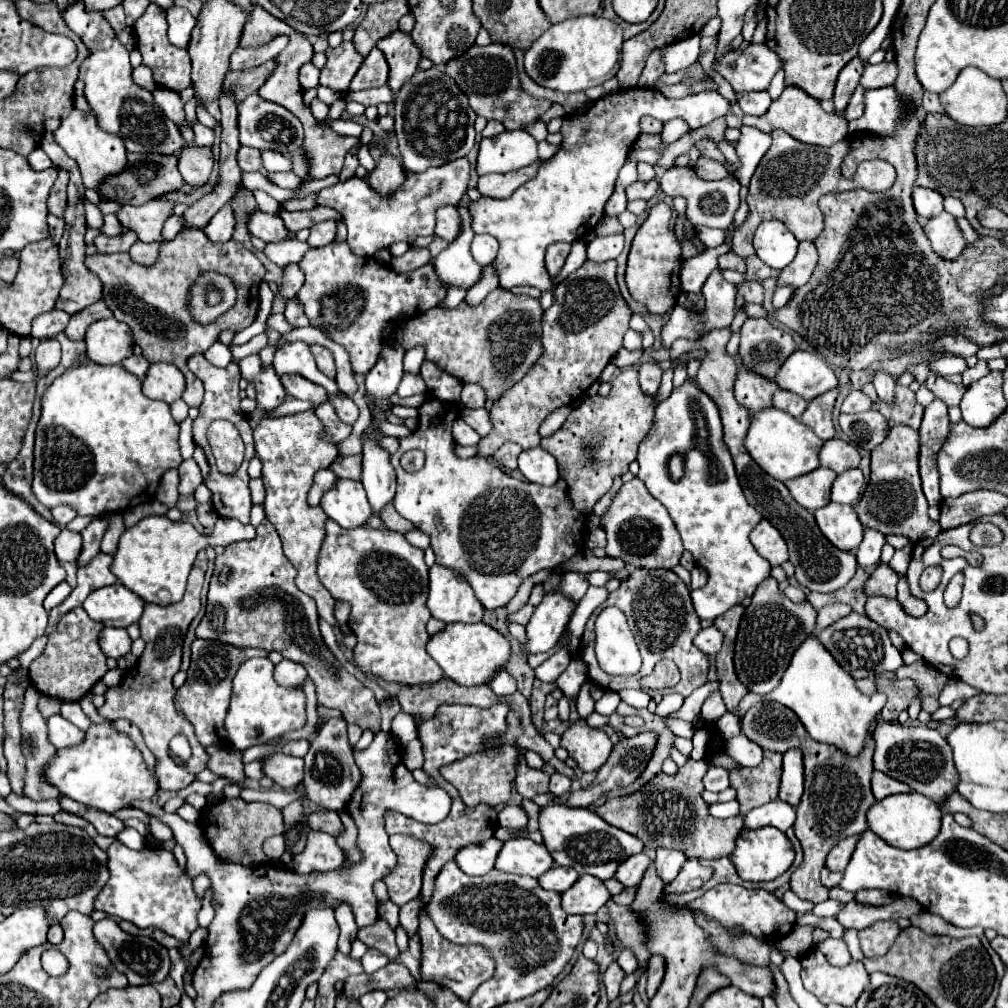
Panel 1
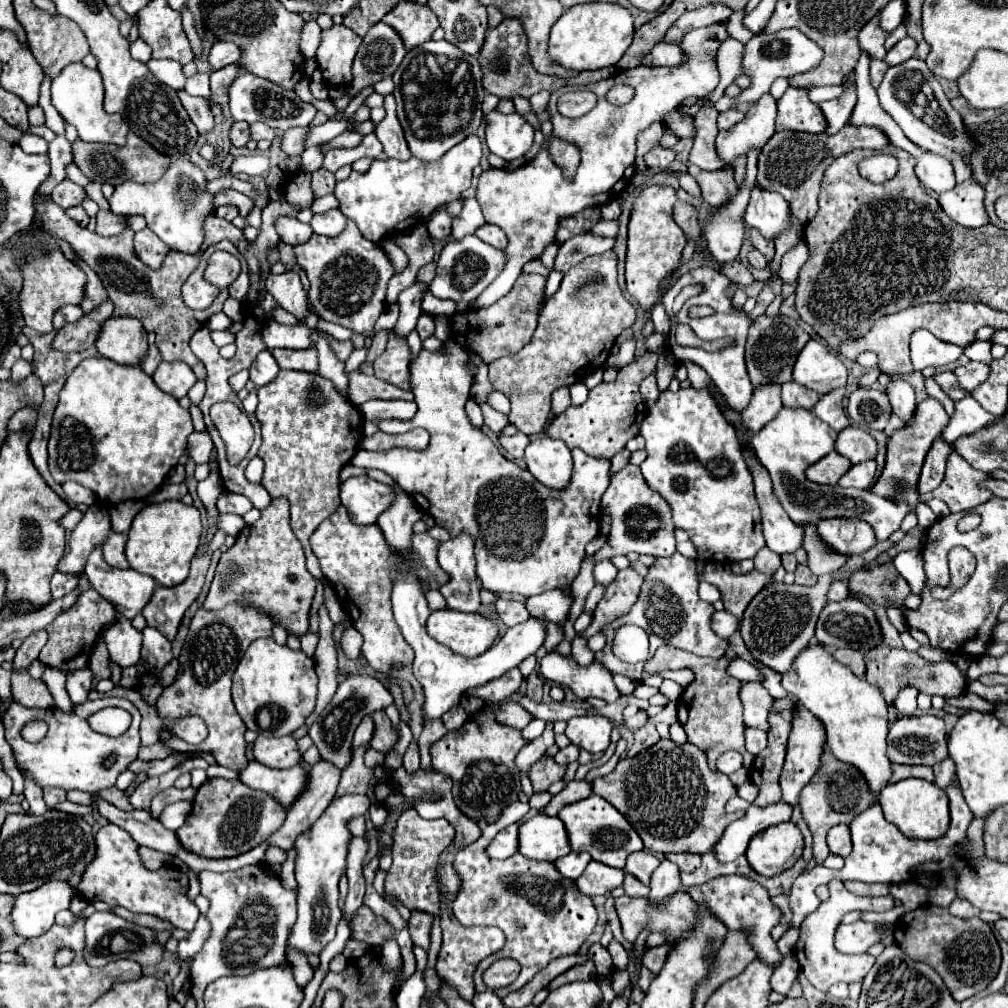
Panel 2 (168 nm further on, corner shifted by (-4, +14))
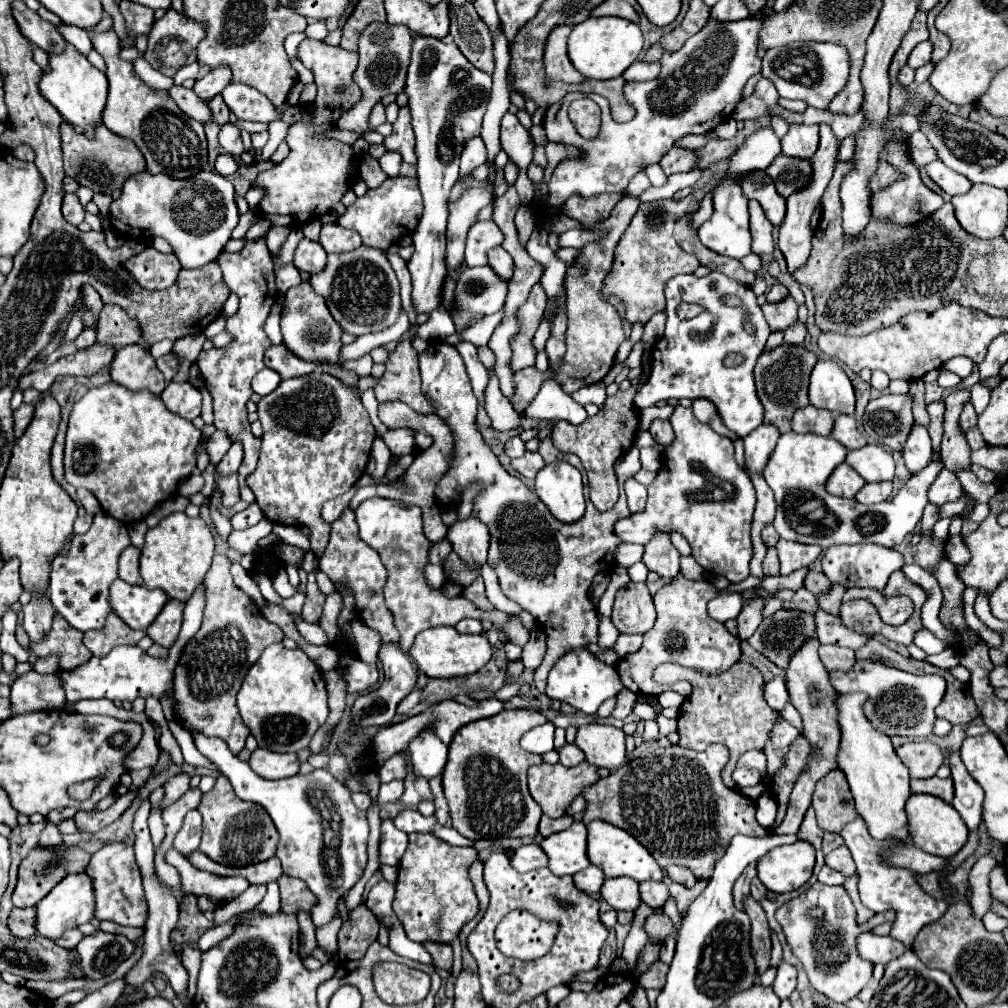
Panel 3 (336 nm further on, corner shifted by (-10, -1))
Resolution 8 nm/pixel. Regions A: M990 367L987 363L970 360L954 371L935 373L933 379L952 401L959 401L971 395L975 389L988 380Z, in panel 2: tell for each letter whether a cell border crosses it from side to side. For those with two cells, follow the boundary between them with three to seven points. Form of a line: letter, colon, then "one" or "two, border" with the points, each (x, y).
A: two, border (953, 371), (956, 383), (967, 395)

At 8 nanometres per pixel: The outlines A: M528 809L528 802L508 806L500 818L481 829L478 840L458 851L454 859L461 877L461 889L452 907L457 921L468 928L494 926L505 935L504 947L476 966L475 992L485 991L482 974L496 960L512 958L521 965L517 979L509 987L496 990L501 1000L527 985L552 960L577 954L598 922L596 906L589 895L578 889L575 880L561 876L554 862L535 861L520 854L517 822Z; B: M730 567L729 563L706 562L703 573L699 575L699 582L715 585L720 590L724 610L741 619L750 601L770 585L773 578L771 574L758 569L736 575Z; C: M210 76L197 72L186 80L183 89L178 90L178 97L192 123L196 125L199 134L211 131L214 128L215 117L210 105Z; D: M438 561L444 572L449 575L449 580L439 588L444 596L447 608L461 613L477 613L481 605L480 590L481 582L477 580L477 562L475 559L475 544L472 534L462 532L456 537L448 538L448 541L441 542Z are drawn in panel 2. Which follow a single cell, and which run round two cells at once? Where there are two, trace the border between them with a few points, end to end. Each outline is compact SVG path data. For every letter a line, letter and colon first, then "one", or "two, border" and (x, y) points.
A: two, border (516, 822), (501, 829), (493, 837), (486, 851), (501, 859), (518, 852)
B: one
C: two, border (183, 89), (189, 94), (203, 96), (209, 100)
D: one

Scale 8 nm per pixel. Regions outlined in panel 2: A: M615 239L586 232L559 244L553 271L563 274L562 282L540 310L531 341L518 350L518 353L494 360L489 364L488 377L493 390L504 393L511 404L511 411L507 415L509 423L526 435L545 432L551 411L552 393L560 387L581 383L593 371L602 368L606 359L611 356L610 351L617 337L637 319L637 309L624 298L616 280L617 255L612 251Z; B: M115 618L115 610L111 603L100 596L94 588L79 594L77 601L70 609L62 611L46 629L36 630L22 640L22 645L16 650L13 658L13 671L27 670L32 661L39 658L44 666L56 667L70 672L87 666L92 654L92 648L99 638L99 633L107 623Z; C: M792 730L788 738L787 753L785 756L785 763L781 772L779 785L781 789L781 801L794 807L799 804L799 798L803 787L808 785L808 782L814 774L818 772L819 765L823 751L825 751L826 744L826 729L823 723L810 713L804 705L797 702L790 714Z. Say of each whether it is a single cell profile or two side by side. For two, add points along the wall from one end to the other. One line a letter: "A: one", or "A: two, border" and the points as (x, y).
A: two, border (611, 250), (587, 256), (563, 274)
B: two, border (45, 629), (46, 641), (39, 651), (39, 657)
C: one

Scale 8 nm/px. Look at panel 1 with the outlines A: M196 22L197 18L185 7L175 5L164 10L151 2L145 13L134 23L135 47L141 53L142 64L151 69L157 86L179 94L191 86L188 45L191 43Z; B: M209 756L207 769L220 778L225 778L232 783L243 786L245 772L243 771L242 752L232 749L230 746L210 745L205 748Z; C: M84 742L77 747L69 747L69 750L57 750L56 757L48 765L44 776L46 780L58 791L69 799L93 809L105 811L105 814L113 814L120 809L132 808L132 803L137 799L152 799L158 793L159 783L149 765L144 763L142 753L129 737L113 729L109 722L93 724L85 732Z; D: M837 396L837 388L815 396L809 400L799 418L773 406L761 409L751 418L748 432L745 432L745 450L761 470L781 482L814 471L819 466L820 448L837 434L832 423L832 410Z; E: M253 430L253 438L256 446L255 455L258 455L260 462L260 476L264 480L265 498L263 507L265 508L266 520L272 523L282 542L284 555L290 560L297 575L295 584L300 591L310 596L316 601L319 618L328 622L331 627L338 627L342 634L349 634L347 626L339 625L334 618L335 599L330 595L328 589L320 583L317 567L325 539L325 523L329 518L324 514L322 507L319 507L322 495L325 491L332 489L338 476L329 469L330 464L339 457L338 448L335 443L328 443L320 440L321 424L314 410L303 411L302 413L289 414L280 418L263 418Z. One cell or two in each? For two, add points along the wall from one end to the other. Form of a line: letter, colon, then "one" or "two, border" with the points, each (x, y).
A: two, border (165, 10), (169, 42), (173, 46), (187, 50)
B: one
C: one
D: two, border (799, 418), (801, 422), (806, 424), (824, 442)
E: two, border (328, 468), (321, 468), (313, 475), (306, 494), (306, 500), (312, 506), (318, 506)

